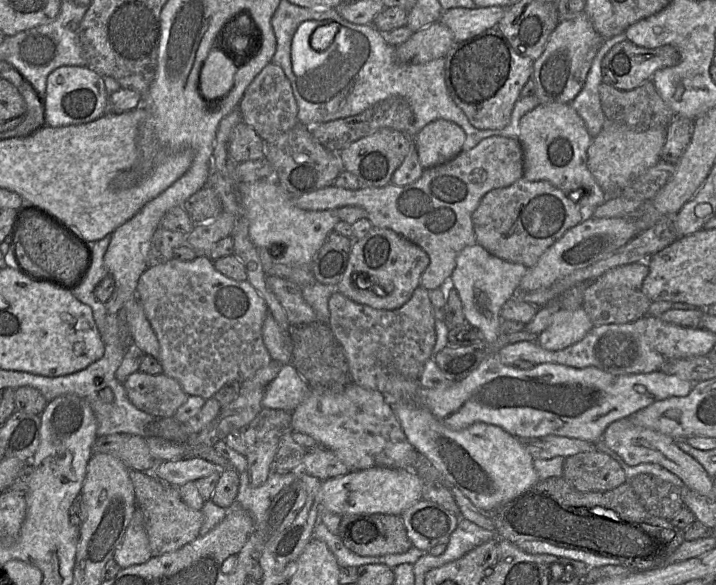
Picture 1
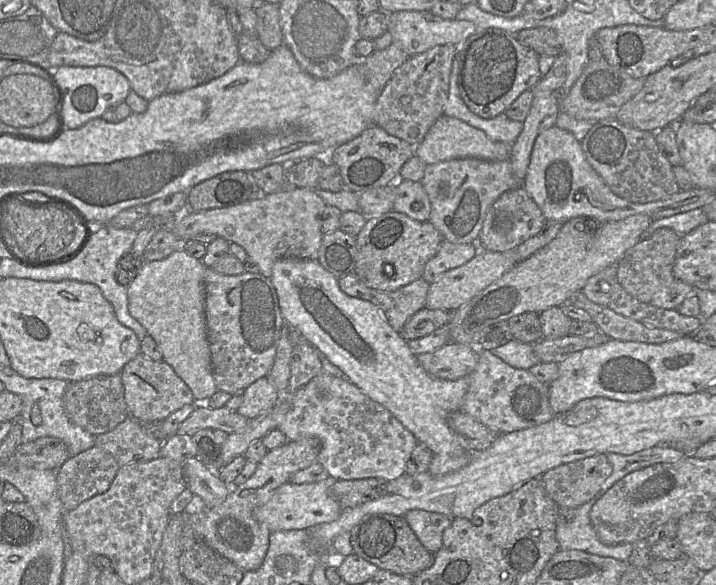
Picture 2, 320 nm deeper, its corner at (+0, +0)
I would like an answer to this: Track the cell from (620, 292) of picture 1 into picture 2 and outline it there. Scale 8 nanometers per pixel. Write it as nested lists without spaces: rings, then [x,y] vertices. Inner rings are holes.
[[[659,228],[648,238],[627,250],[617,262],[620,286],[637,300],[663,309],[676,309],[695,290],[673,275],[677,247],[682,235],[670,228]]]

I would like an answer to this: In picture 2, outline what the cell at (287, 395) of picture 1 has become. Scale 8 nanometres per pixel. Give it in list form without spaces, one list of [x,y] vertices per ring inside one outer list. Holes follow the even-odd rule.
[[[259,378],[243,391],[242,403],[236,412],[247,419],[256,418],[271,410],[282,396],[269,378]]]

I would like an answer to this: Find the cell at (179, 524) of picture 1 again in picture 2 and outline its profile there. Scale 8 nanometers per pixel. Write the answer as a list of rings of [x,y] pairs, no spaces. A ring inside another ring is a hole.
[[[93,446],[70,456],[57,470],[57,492],[64,511],[71,510],[95,495],[105,492],[114,480],[120,466],[106,450]]]

